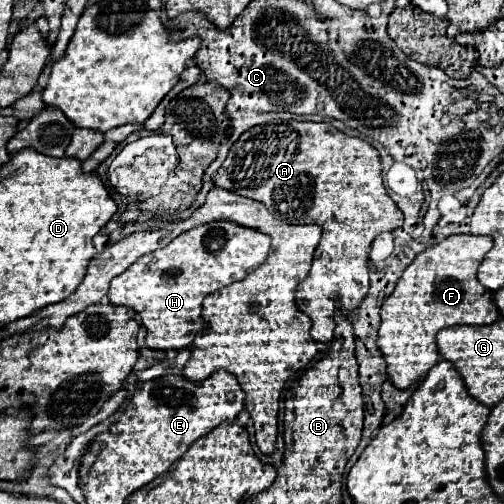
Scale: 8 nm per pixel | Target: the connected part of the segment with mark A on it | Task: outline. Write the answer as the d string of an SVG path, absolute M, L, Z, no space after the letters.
M275 120L275 122L269 122L265 126L255 126L247 132L243 132L239 136L239 140L231 146L229 150L229 156L225 158L223 166L217 170L217 174L213 176L213 182L215 186L223 188L223 190L229 190L229 192L237 192L245 198L251 198L251 200L257 200L261 204L267 206L267 210L275 216L275 218L281 218L285 220L287 224L317 224L323 228L323 234L321 234L321 242L317 246L317 252L313 256L313 266L307 274L307 280L303 280L299 286L297 286L297 292L295 292L295 304L301 312L305 312L311 320L313 320L313 328L311 328L311 338L317 340L317 342L331 342L333 338L333 330L335 330L335 308L337 304L341 304L347 312L355 310L357 304L365 298L367 290L369 290L369 268L367 268L367 262L369 262L369 246L371 242L375 240L375 236L379 236L381 232L393 232L397 228L401 228L403 224L403 212L395 206L395 202L387 196L387 190L383 186L383 180L381 180L381 162L379 162L379 152L365 140L361 138L353 138L353 136L347 136L343 132L339 132L335 126L331 124L325 124L325 122L303 122L303 120Z

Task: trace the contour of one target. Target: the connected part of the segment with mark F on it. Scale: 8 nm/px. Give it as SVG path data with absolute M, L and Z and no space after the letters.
M449 236L417 254L417 258L405 268L393 294L381 306L377 338L377 346L387 364L387 374L397 388L409 388L439 362L435 344L439 330L455 324L485 326L499 318L491 292L477 280L477 268L491 248L491 236Z

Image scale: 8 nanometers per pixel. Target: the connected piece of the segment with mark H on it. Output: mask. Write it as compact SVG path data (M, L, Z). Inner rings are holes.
M211 222L205 226L191 228L183 234L179 234L171 244L167 244L163 250L155 250L151 254L141 256L133 266L129 266L123 274L111 280L107 298L113 306L129 306L135 312L141 314L143 326L147 328L147 334L153 336L153 350L181 350L189 348L193 344L193 338L203 326L201 320L201 304L205 296L213 294L215 290L233 284L237 280L243 280L249 272L253 272L269 254L271 238L267 234L255 232L253 228L241 228L239 224L231 222Z

